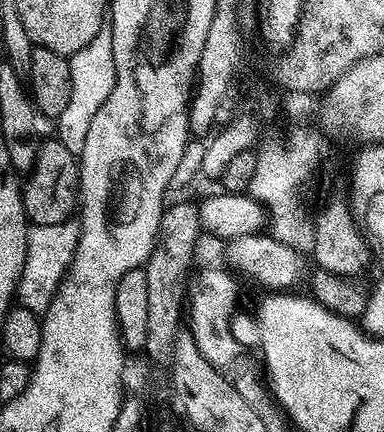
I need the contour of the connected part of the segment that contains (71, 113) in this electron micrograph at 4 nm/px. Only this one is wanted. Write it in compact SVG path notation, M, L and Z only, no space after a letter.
M105 29L86 45L86 49L78 49L78 53L67 56L70 65L70 102L62 109L59 119L55 120L55 134L70 149L70 153L79 156L82 145L86 145L86 132L90 129L90 121L94 121L94 113L102 109L106 97L110 97L110 89L116 84L116 70L112 60L112 33Z

